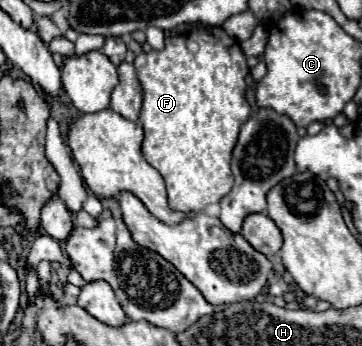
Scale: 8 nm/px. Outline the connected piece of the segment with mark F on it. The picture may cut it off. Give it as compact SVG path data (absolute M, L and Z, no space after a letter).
M202 28L196 30L196 36L192 32L180 34L176 38L166 38L166 46L162 50L154 50L150 54L140 54L134 58L134 68L138 72L138 80L142 84L142 94L144 94L144 104L142 104L142 112L140 112L140 126L144 128L144 144L142 144L142 152L146 162L156 168L160 172L160 176L164 178L166 190L168 190L168 206L172 210L178 212L200 212L204 210L208 204L220 202L230 190L232 190L232 172L230 172L230 160L232 160L232 148L236 144L236 136L240 132L240 124L244 124L244 120L248 120L250 116L250 104L246 100L246 76L248 76L248 64L246 64L246 56L240 50L240 44L230 38L222 28Z

